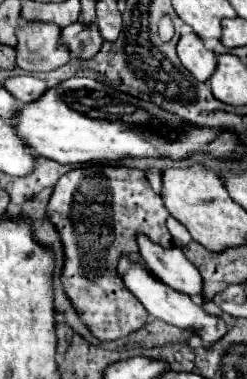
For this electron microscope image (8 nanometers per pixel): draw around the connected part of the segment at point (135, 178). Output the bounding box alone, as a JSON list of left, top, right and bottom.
[47,166,171,340]

